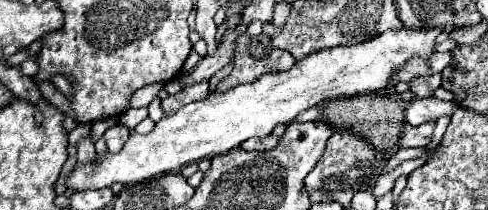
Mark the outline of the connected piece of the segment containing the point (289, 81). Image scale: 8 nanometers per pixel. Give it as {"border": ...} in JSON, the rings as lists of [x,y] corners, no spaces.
{"border":[[[408,27],[384,31],[370,41],[352,47],[314,51],[302,61],[296,61],[290,71],[266,73],[258,81],[238,85],[226,93],[214,91],[204,101],[190,103],[178,113],[166,115],[146,135],[132,131],[130,139],[118,153],[106,151],[106,155],[96,155],[96,159],[90,163],[76,165],[66,179],[66,187],[72,191],[86,191],[112,187],[114,183],[134,185],[170,171],[178,171],[180,167],[200,159],[212,159],[216,155],[228,153],[250,137],[270,135],[278,123],[288,125],[300,111],[306,111],[324,99],[352,97],[386,87],[394,69],[402,67],[410,57],[420,55],[422,59],[428,59],[434,53],[434,41],[438,33],[440,29]]]}

